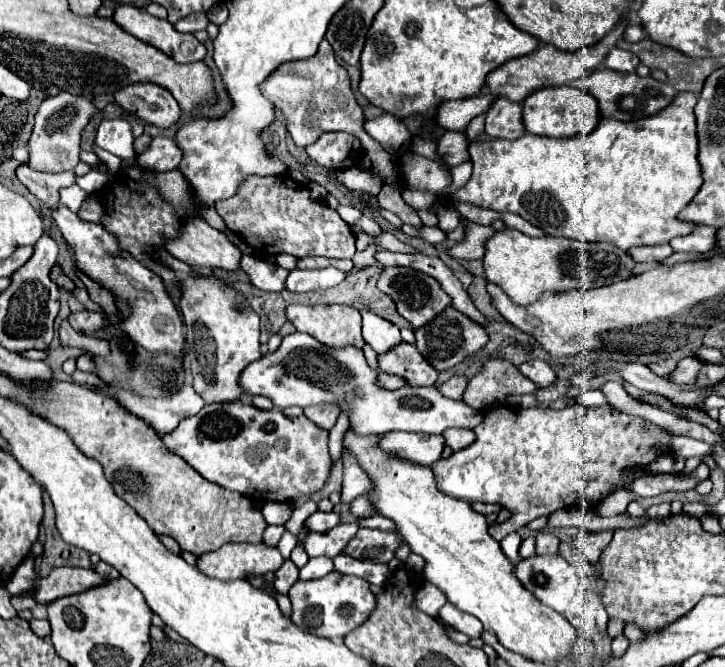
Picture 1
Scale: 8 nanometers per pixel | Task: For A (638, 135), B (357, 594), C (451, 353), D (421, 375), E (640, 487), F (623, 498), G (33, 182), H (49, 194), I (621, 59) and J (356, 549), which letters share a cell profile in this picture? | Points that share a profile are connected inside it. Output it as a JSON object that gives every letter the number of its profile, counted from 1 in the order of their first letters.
{"A":1,"B":2,"C":3,"D":4,"E":5,"F":6,"G":7,"H":7,"I":8,"J":9}

